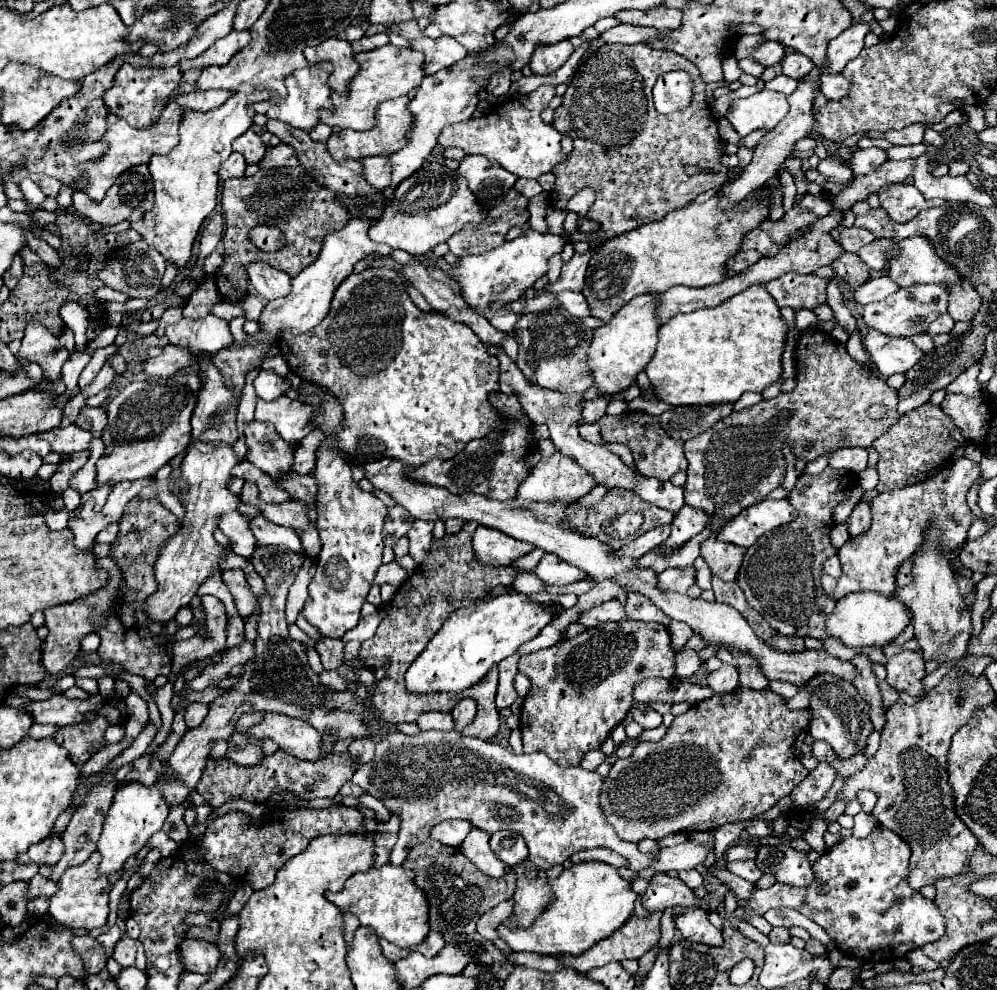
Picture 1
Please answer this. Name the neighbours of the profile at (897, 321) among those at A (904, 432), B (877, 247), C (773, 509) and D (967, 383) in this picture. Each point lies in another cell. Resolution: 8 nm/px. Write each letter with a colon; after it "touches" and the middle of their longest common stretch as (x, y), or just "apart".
A: apart
B: apart
C: apart
D: apart

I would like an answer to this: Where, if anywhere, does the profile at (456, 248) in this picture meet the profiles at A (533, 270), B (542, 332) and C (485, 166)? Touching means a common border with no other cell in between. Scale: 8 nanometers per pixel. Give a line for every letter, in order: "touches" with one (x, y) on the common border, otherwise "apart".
A: touches (484, 251)
B: apart
C: touches (495, 205)

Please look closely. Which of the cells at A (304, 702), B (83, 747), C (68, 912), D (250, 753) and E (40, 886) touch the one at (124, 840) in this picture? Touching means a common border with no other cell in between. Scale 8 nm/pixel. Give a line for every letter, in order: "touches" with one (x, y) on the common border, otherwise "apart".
A: touches (162, 794)
B: apart
C: touches (99, 864)
D: apart
E: apart

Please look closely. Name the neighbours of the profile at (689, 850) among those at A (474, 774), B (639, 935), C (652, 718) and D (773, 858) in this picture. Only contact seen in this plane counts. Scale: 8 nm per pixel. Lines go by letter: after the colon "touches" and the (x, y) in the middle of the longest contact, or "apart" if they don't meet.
A: touches (655, 860)
B: apart
C: apart
D: apart

